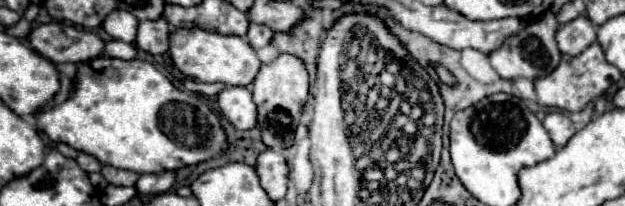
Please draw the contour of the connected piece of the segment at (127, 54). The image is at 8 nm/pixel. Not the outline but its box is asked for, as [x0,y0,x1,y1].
[106,41,138,59]

